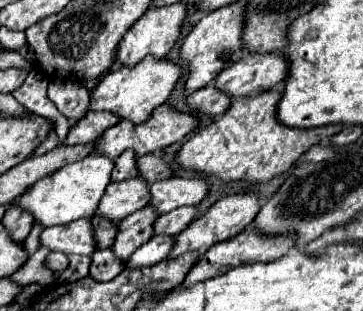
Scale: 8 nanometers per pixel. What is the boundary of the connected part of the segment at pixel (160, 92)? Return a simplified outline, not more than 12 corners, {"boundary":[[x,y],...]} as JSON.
{"boundary":[[144,59],[90,91],[90,111],[142,123],[168,99],[180,67]]}

